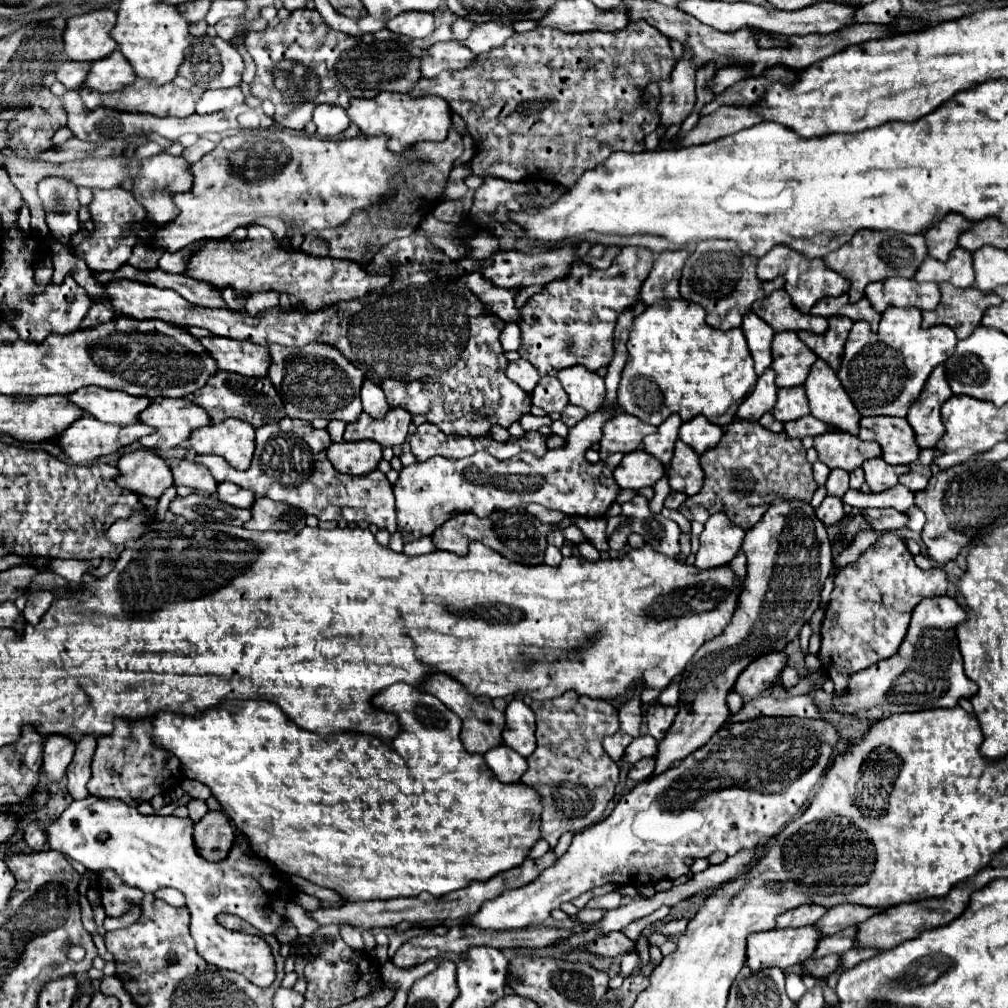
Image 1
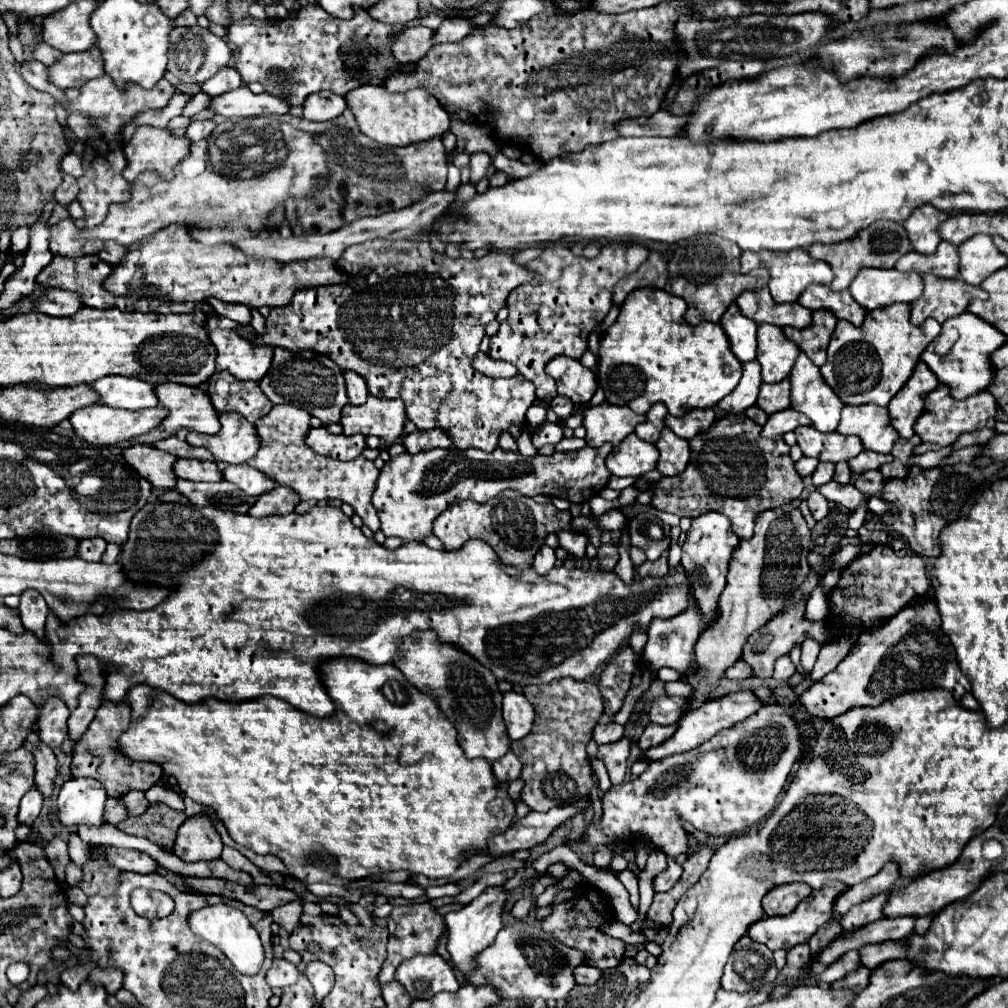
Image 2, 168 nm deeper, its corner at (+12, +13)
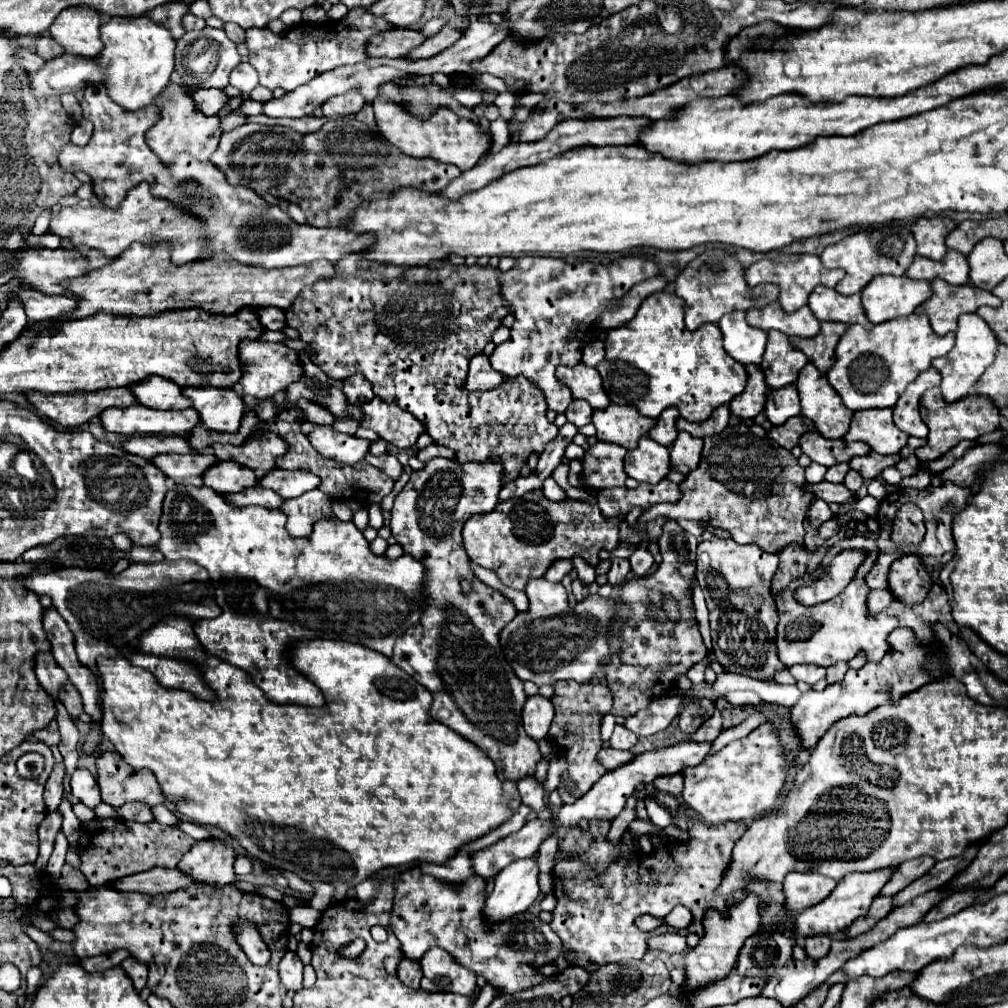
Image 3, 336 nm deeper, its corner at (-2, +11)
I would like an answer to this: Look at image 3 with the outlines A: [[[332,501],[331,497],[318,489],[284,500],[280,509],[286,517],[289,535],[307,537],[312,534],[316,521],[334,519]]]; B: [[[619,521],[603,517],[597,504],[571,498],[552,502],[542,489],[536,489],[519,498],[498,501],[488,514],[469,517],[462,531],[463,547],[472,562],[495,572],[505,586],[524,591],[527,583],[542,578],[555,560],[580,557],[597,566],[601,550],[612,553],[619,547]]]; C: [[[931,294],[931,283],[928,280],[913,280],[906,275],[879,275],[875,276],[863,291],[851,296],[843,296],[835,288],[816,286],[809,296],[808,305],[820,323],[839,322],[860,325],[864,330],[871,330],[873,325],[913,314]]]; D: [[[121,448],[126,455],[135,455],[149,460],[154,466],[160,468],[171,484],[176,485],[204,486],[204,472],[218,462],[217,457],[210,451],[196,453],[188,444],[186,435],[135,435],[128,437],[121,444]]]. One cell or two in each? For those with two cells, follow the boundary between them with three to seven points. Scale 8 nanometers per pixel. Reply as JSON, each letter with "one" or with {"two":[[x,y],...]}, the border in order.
{"A":"one","B":"one","C":{"two":[[860,293],[862,309],[866,317],[874,324]]},"D":{"two":[[193,451],[187,454],[177,454],[175,452],[161,453],[150,461]]}}

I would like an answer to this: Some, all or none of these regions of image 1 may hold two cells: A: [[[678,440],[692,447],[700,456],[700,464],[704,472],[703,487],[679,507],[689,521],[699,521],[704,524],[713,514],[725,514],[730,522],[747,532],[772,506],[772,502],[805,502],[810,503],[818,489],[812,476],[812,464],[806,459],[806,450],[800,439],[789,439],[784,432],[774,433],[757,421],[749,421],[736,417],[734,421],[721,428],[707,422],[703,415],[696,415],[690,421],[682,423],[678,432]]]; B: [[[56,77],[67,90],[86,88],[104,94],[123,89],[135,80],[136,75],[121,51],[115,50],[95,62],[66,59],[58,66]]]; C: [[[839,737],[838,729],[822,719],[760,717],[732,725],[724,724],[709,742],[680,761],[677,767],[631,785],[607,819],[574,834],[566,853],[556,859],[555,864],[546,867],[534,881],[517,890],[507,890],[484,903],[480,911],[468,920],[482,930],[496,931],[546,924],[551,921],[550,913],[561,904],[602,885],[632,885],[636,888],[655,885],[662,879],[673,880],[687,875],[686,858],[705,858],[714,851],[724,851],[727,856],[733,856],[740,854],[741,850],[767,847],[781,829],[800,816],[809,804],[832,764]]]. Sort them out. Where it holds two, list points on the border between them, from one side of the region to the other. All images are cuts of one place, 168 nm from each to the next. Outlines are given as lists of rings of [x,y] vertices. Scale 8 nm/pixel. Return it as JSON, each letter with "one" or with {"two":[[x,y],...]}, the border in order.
{"A":{"two":[[724,428],[720,441],[700,456]]},"B":{"two":[[92,62],[80,85],[80,89]]},"C":"one"}

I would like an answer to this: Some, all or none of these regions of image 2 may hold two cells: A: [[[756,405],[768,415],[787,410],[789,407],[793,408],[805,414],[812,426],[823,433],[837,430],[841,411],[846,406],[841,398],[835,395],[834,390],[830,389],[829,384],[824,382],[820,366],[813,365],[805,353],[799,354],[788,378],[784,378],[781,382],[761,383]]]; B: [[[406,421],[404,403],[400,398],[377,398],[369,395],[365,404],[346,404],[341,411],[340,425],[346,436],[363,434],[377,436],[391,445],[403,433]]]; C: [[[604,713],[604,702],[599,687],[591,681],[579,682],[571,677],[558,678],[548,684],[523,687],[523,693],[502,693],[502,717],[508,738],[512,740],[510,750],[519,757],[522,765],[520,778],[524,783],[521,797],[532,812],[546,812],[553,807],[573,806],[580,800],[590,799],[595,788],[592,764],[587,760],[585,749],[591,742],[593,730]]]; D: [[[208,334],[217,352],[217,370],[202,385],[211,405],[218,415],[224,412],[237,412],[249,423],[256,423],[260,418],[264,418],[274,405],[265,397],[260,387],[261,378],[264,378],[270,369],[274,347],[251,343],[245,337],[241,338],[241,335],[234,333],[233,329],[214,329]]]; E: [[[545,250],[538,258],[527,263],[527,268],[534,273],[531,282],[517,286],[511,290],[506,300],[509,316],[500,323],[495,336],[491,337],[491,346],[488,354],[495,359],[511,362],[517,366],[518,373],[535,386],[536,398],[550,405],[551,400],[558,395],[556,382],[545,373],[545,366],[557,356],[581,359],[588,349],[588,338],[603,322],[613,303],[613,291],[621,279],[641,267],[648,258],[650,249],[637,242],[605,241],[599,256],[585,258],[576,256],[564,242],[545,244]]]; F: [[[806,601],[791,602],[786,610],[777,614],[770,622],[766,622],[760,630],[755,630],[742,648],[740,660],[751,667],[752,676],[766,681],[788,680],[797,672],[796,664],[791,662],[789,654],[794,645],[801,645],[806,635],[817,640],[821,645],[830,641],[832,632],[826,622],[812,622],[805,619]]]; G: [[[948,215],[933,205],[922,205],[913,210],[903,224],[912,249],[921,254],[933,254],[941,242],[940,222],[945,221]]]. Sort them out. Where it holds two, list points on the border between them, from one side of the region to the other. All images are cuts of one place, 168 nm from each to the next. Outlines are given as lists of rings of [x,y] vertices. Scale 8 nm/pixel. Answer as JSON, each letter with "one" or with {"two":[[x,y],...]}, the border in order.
{"A":{"two":[[788,378],[789,392],[790,406]]},"B":"one","C":{"two":[[523,693],[522,695],[533,708],[533,723],[530,730],[523,737],[512,741]]},"D":{"two":[[217,370],[226,369],[241,380],[259,381]]},"E":"one","F":{"two":[[788,655],[781,655],[774,662],[772,679]]},"G":"one"}

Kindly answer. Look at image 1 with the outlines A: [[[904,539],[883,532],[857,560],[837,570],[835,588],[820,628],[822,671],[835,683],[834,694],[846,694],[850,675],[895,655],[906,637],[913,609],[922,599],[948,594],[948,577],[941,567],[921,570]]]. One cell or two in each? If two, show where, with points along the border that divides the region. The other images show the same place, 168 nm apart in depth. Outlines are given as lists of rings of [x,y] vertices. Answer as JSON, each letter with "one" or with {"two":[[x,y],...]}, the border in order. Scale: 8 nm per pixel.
{"A":"one"}

